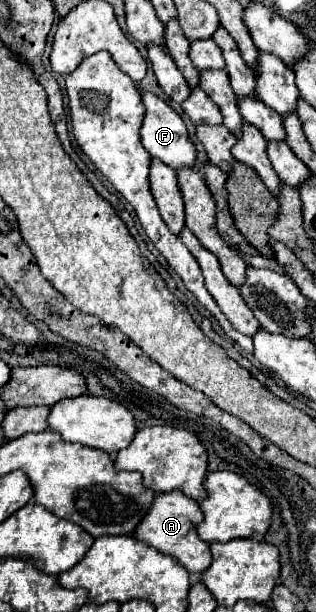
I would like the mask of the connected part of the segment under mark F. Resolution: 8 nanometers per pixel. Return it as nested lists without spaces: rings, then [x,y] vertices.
[[[143,91],[141,93],[141,101],[145,107],[145,117],[141,123],[141,143],[143,147],[149,151],[151,157],[157,157],[159,161],[163,161],[165,165],[169,165],[171,169],[179,169],[179,167],[191,167],[195,161],[195,147],[189,141],[187,135],[187,127],[183,123],[183,119],[157,95]]]

